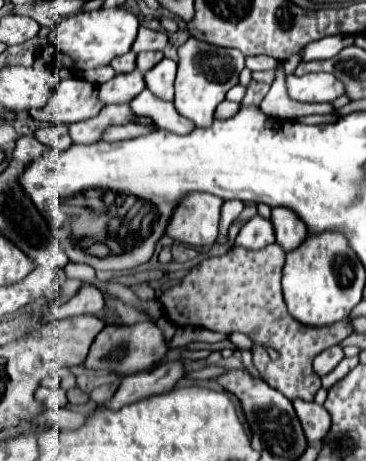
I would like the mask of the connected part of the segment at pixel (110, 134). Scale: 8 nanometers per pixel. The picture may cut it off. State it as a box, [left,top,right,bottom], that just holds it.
[101,125,155,143]

